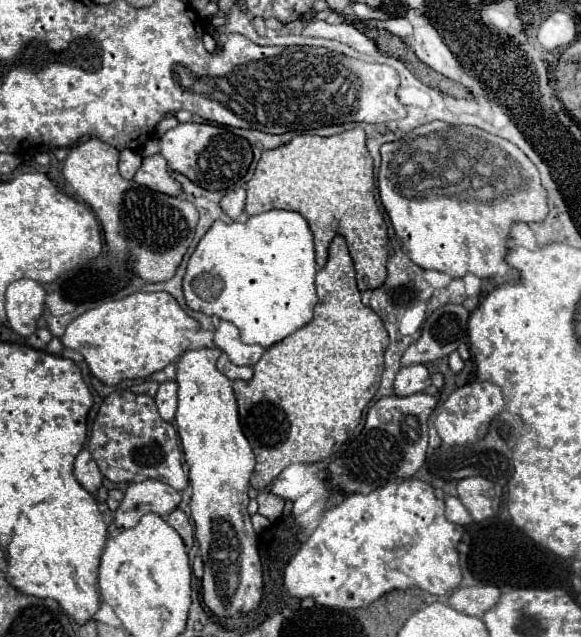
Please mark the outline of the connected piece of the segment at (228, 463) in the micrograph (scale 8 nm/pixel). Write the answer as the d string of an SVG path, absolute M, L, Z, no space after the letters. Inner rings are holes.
M188 349L176 361L176 427L188 463L195 538L204 561L202 599L216 617L232 617L258 607L262 599L262 565L256 533L246 511L254 453L238 421L232 383L216 369L220 349Z

